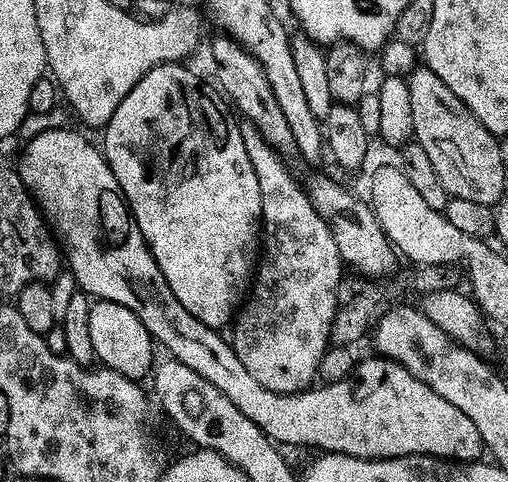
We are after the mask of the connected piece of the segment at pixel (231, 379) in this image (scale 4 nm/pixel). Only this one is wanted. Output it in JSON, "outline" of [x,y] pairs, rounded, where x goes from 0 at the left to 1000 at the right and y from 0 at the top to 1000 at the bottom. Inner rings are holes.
{"outline":[[[136,261],[93,268],[45,301],[45,317],[33,338],[37,367],[112,492],[130,554],[148,573],[154,595],[189,624],[213,622],[252,637],[283,670],[303,712],[321,714],[329,728],[323,732],[335,745],[372,759],[372,768],[388,768],[404,793],[427,801],[427,809],[435,809],[435,817],[443,817],[443,826],[451,826],[451,834],[459,834],[459,842],[467,842],[467,851],[474,851],[474,859],[482,859],[482,867],[504,880],[543,923],[606,921],[612,929],[628,929],[620,934],[636,942],[669,938],[713,954],[868,946],[874,954],[935,959],[949,948],[943,944],[953,944],[951,911],[947,900],[939,900],[939,884],[931,884],[929,871],[907,859],[892,834],[876,834],[868,817],[852,817],[837,793],[813,784],[797,759],[758,739],[738,734],[732,747],[709,745],[671,793],[614,801],[594,813],[539,815],[522,807],[482,768],[457,722],[457,707],[445,695],[439,699],[437,687],[411,678],[396,668],[396,660],[380,660],[380,651],[348,627],[250,429],[213,326],[209,332],[159,276],[146,274]]]}

